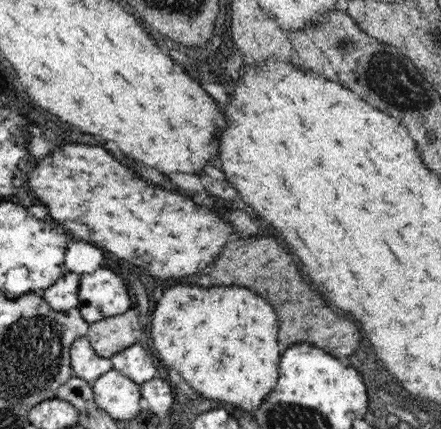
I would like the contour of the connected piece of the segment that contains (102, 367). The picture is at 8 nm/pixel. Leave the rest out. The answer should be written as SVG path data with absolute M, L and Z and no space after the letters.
M87 336L78 337L70 347L70 363L72 376L84 378L92 383L104 372L113 368L111 358L100 357L90 345Z

